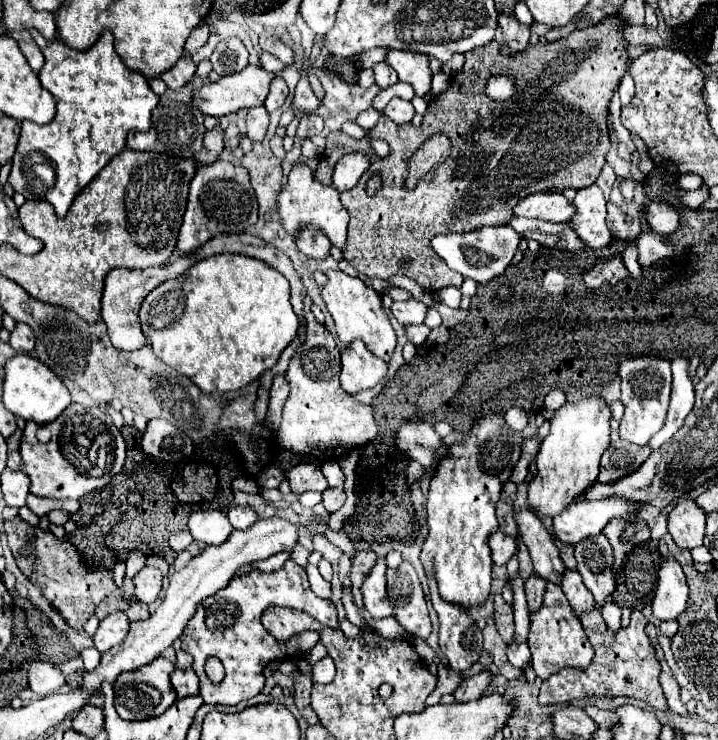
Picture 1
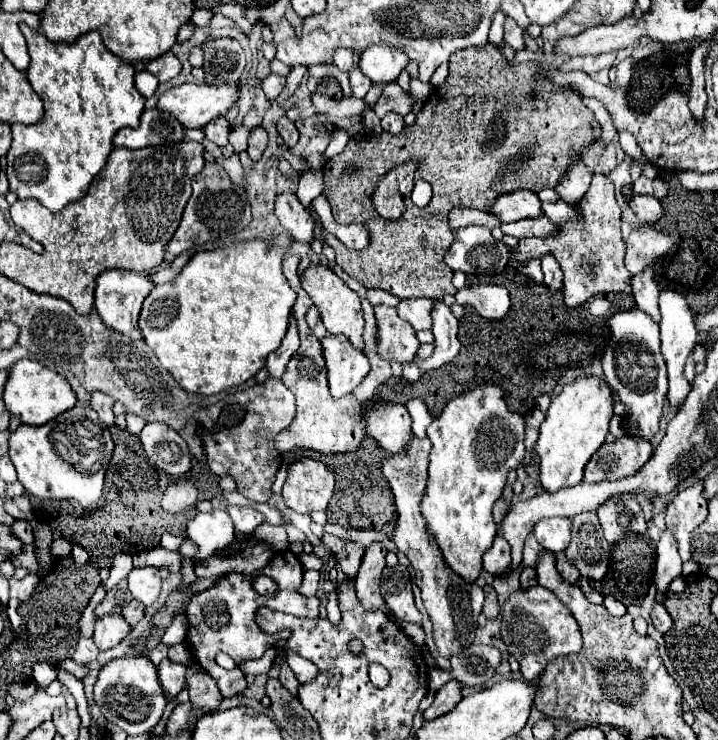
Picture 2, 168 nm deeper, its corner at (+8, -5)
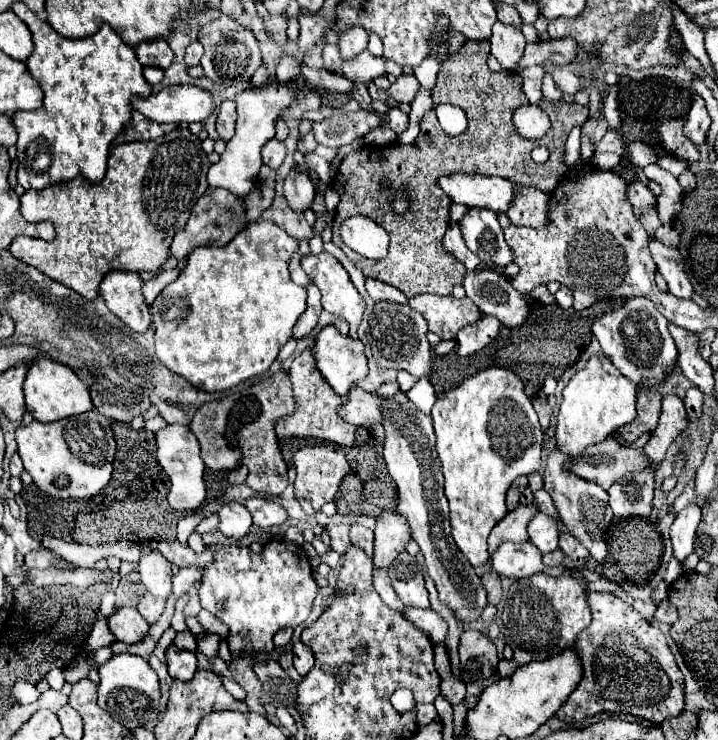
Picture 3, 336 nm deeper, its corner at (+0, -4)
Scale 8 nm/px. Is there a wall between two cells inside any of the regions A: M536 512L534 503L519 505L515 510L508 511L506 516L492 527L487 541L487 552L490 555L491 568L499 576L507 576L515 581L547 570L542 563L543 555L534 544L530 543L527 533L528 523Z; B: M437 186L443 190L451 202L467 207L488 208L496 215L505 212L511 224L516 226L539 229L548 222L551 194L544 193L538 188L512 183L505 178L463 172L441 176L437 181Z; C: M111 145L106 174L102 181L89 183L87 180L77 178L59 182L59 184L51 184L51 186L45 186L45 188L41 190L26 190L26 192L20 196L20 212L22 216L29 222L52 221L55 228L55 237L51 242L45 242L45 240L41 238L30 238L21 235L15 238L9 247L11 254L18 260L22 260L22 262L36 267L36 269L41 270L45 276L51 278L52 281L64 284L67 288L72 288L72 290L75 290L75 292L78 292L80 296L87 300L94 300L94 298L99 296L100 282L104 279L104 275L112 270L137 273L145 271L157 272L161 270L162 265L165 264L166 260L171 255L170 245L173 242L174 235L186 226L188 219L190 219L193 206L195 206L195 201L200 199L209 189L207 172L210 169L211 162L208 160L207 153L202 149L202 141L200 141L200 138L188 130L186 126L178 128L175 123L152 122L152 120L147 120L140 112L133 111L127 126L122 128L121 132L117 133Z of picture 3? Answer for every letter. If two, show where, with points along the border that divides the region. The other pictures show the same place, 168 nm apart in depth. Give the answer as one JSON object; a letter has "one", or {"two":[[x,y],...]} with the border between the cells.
{"A":{"two":[[528,541],[504,541],[490,556]]},"B":{"two":[[515,183],[514,197],[506,212]]},"C":{"two":[[175,127],[153,139],[127,141],[112,146]]}}

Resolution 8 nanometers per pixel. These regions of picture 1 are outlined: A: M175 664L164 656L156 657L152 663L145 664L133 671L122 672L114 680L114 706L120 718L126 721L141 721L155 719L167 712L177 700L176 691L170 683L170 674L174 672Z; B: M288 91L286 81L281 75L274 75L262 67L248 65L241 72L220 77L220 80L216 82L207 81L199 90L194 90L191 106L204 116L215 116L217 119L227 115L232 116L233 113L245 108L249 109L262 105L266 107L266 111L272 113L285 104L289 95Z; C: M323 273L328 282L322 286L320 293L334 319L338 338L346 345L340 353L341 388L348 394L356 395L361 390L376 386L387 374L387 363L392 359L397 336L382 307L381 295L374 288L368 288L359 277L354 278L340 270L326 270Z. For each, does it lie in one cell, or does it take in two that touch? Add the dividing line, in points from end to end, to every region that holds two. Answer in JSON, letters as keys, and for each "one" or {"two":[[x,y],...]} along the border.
{"A":"one","B":{"two":[[275,75],[269,82],[267,96],[263,101],[264,104]]},"C":{"two":[[346,345],[354,338],[358,338],[370,351],[386,363]]}}

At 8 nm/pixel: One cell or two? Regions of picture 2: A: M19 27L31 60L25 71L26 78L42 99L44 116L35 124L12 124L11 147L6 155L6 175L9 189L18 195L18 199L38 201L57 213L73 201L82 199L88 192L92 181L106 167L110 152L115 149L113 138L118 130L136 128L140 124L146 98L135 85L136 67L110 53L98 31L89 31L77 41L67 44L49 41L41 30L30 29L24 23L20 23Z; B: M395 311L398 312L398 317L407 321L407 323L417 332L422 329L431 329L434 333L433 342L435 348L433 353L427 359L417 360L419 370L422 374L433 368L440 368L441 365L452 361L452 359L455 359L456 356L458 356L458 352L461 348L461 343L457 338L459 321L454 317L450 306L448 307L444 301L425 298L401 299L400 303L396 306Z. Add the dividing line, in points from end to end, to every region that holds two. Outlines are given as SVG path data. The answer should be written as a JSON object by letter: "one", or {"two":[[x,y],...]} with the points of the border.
{"A":"one","B":{"two":[[433,300],[430,309],[431,328]]}}

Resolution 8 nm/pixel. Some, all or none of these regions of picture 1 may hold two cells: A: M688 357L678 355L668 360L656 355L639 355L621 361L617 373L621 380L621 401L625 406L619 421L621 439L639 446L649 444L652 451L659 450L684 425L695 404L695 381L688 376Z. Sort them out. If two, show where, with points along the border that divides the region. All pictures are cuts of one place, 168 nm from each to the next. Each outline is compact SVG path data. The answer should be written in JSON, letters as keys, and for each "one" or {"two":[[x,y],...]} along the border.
{"A":{"two":[[671,360],[670,372],[672,380],[666,419],[663,426],[649,440],[649,443]]}}

